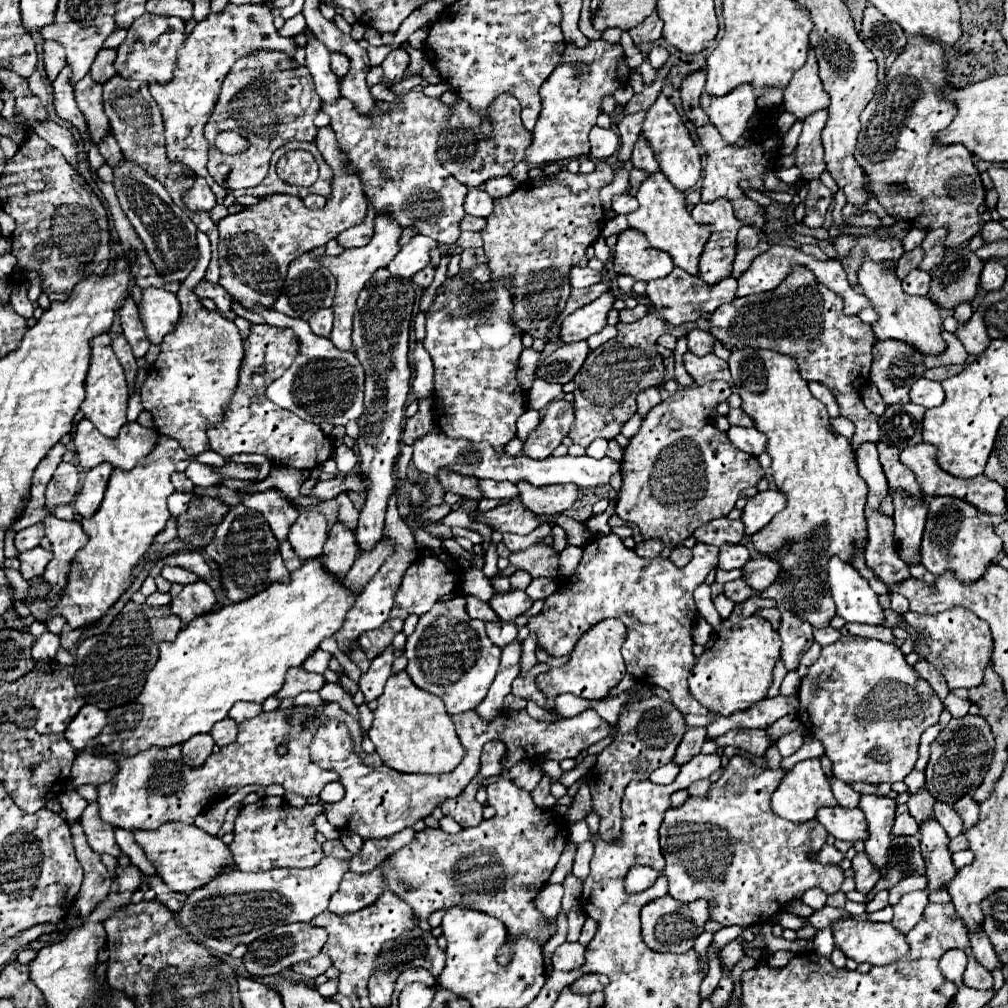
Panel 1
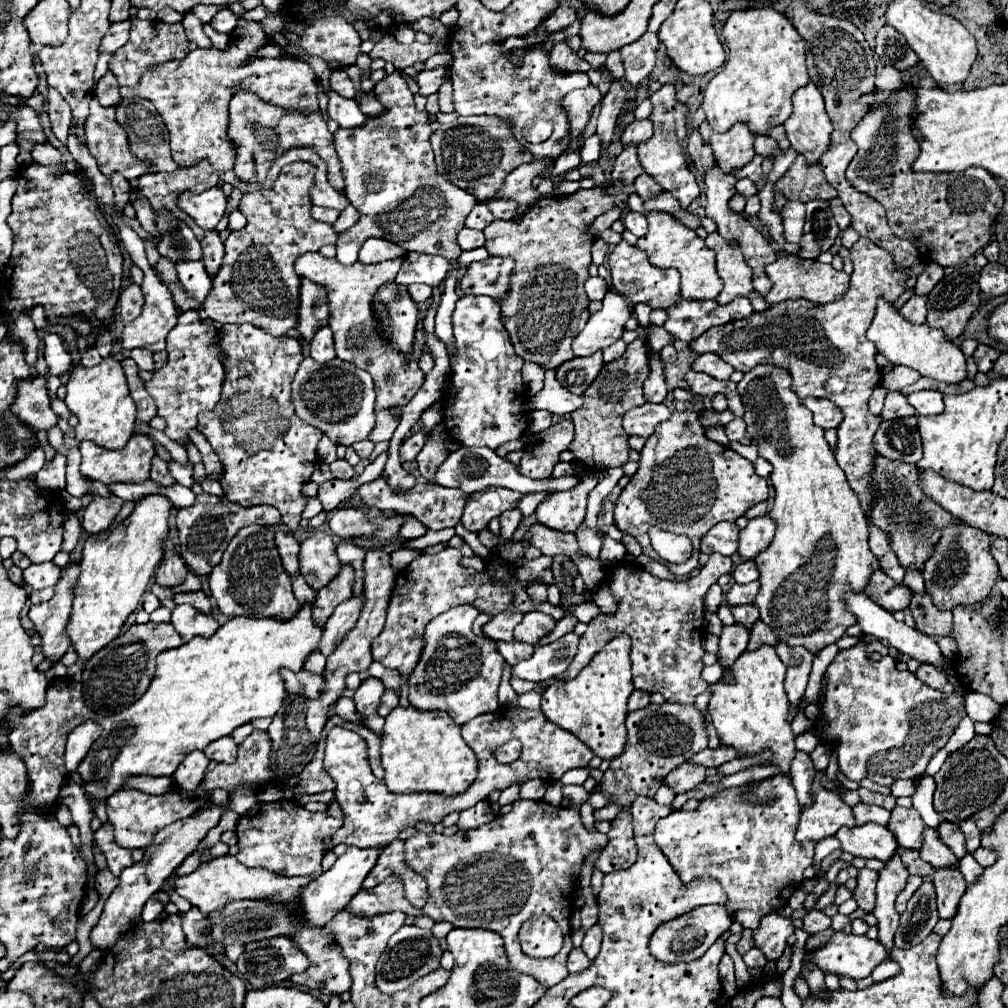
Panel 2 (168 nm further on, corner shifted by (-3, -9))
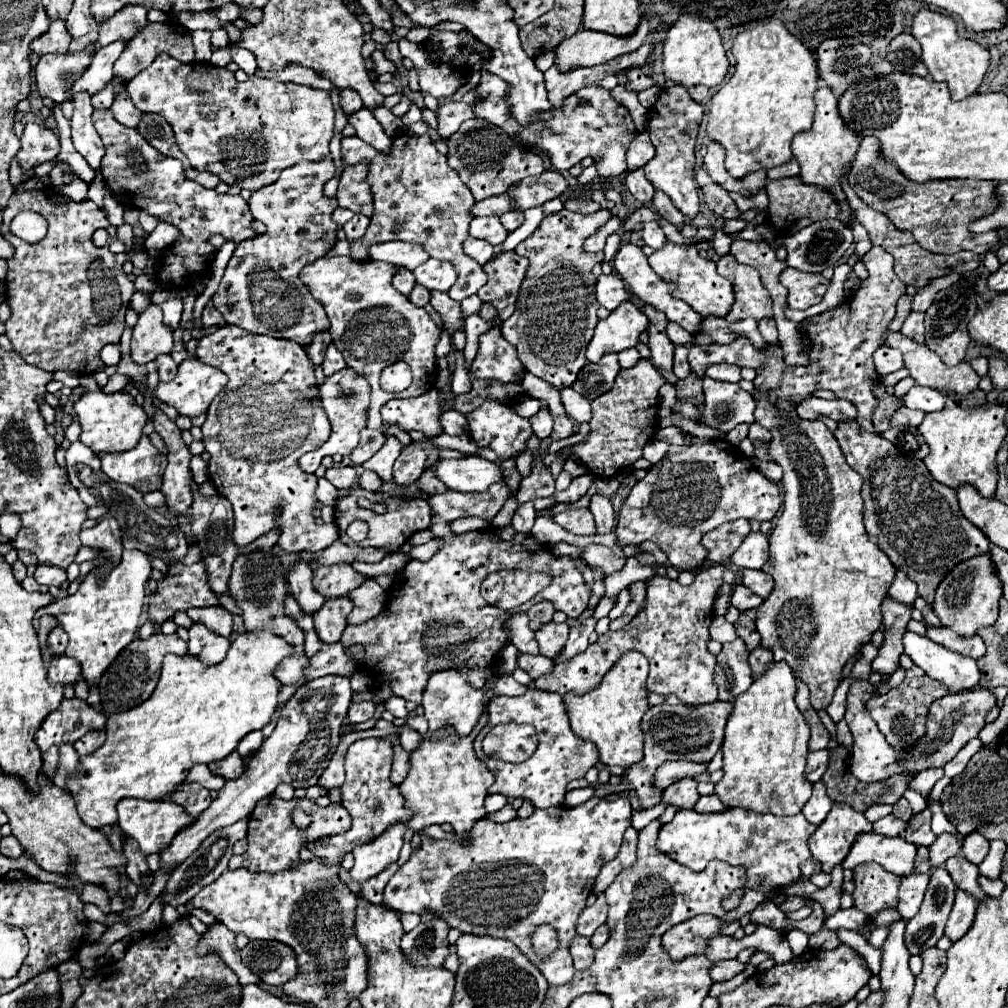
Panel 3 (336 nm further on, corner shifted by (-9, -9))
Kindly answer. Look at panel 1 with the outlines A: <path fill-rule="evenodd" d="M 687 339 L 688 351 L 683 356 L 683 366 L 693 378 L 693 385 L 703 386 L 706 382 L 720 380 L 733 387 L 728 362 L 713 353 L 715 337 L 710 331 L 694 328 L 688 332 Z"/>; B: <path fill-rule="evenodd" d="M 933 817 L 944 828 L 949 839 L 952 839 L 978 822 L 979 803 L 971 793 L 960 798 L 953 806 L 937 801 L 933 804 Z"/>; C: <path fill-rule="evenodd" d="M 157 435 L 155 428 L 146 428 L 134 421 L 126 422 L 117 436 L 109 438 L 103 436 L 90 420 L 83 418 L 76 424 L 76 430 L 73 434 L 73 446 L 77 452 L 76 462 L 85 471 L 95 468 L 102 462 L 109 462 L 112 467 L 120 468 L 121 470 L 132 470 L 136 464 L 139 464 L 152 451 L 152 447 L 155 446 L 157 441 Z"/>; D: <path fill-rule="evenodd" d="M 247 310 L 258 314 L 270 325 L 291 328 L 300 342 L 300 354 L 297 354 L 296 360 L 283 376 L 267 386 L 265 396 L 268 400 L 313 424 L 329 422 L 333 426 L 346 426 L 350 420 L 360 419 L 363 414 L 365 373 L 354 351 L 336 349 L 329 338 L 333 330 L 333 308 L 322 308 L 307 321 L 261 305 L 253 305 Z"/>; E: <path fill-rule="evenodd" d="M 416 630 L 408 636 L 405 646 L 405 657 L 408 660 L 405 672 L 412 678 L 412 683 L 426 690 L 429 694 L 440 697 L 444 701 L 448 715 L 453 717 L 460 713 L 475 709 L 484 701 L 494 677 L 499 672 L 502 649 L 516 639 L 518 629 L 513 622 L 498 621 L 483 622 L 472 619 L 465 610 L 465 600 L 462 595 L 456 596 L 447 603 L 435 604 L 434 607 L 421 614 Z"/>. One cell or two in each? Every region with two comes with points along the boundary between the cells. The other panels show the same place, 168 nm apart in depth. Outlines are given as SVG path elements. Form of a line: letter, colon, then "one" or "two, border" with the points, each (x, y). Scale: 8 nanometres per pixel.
A: two, border (688, 351), (698, 355), (708, 352), (712, 353)
B: two, border (953, 806), (953, 809), (960, 816), (964, 829)
C: one
D: two, border (307, 320), (307, 324), (313, 333), (328, 337)
E: two, border (485, 623), (485, 634), (500, 648)

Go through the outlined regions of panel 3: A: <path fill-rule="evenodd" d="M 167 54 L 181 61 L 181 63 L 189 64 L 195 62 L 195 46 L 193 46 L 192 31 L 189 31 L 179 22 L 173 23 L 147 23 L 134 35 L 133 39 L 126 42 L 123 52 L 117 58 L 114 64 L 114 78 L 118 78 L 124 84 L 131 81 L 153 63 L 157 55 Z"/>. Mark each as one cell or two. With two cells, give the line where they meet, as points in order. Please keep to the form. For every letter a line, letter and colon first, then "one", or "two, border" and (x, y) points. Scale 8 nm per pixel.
A: one

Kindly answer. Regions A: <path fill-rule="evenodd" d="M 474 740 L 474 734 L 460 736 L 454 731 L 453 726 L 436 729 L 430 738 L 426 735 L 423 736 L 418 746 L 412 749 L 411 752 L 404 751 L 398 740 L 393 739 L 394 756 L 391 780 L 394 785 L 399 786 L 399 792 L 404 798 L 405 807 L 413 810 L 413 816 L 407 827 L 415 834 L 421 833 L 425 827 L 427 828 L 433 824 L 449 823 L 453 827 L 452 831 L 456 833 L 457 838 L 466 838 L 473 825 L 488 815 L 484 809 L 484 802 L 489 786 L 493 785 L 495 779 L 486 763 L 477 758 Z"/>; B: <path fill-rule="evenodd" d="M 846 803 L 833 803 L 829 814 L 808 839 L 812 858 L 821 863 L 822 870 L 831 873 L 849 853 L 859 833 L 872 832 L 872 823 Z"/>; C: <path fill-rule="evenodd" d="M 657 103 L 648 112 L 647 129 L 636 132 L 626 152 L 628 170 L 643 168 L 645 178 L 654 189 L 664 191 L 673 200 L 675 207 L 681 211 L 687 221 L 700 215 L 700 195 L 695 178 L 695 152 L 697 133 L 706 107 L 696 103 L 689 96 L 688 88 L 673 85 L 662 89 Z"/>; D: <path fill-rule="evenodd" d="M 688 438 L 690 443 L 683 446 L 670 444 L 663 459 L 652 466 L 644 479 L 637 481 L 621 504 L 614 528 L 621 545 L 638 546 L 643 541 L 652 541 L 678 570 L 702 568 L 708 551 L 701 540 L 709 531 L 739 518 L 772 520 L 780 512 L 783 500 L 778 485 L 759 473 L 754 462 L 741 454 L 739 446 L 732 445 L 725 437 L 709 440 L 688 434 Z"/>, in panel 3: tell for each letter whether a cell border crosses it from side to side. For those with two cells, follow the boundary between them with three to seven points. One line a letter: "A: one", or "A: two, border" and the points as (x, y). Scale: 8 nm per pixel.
A: two, border (408, 752), (408, 770), (399, 785)
B: one
C: two, border (647, 130), (649, 140), (655, 152), (641, 167)
D: one

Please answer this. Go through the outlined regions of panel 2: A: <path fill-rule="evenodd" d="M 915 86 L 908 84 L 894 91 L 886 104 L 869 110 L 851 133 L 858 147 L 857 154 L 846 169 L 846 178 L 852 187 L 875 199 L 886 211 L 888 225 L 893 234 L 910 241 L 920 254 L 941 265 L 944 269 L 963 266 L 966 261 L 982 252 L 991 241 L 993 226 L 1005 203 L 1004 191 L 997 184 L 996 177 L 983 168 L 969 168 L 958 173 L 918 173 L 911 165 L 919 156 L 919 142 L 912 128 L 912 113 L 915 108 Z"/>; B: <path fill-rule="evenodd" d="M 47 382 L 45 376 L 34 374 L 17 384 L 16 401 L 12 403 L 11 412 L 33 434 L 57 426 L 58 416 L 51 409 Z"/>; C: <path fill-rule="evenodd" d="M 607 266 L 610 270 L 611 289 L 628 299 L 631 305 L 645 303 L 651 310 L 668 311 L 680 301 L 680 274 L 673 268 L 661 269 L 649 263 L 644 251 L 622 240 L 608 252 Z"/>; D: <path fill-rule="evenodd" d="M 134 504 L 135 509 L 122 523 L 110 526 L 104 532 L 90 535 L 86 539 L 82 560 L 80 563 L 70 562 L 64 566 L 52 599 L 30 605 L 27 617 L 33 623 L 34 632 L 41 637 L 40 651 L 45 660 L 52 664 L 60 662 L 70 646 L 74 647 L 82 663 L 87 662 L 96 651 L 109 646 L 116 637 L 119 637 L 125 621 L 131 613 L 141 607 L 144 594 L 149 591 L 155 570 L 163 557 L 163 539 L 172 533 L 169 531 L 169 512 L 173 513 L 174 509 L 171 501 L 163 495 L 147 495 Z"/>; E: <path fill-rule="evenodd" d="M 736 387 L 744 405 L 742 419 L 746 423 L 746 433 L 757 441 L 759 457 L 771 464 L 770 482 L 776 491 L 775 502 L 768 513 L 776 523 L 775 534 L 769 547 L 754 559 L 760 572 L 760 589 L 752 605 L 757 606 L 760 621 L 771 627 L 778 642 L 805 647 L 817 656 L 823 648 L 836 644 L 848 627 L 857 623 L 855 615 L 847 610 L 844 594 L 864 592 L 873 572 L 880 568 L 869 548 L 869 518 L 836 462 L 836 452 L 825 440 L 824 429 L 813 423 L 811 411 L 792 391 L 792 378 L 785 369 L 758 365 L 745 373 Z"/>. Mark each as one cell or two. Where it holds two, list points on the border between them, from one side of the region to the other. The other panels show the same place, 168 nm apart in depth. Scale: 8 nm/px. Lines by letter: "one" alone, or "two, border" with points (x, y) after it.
A: one
B: one
C: one
D: two, border (80, 563), (78, 577), (72, 586), (71, 607), (64, 627), (71, 645)
E: one

